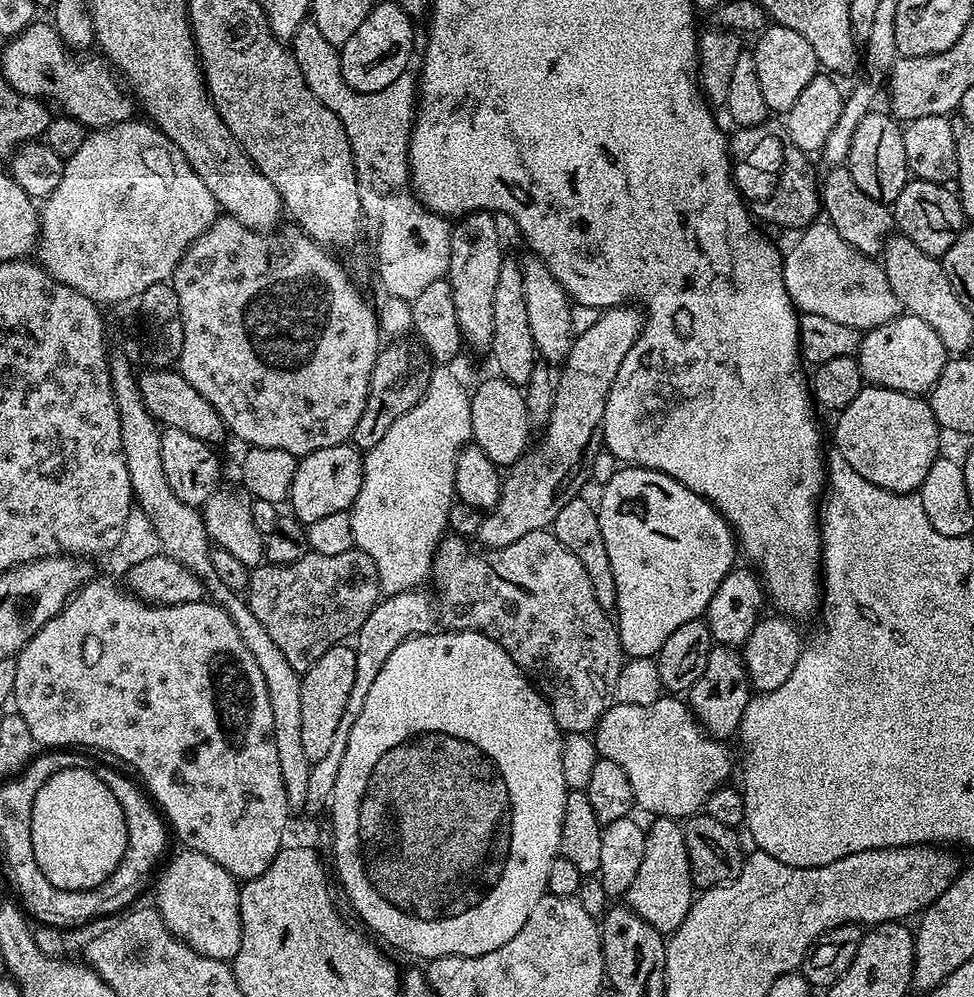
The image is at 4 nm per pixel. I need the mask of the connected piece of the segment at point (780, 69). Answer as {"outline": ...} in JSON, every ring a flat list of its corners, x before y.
{"outline":[[772,24,755,37,756,48,752,52,754,66,758,66,758,83,762,86,762,98,766,98,769,113,787,114,790,106,798,102,798,94,810,86,810,82,818,74,818,65,814,46,798,34,798,30,790,30,781,24]]}

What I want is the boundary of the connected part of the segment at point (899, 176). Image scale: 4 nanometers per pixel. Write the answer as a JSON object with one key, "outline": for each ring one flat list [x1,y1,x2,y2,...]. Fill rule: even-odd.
{"outline":[[871,110,858,123,846,166,858,182,858,190,870,194,880,204,891,205,908,185,910,173,906,162,904,128,887,111]]}

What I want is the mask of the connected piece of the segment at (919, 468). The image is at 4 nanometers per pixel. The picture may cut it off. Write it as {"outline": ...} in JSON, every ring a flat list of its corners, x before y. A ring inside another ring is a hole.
{"outline":[[865,386,835,420,835,451,840,452,866,482,891,492,919,490,930,466,942,452,940,423,934,418,927,399,910,392]]}

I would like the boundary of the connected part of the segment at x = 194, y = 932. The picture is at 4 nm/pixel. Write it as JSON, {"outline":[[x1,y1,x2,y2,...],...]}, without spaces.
{"outline":[[180,850,180,853,162,868,154,880,154,907,160,911,162,922,166,922,169,930,198,954,215,960,232,961,242,942,241,885,236,877,231,876,206,854,191,850]]}

